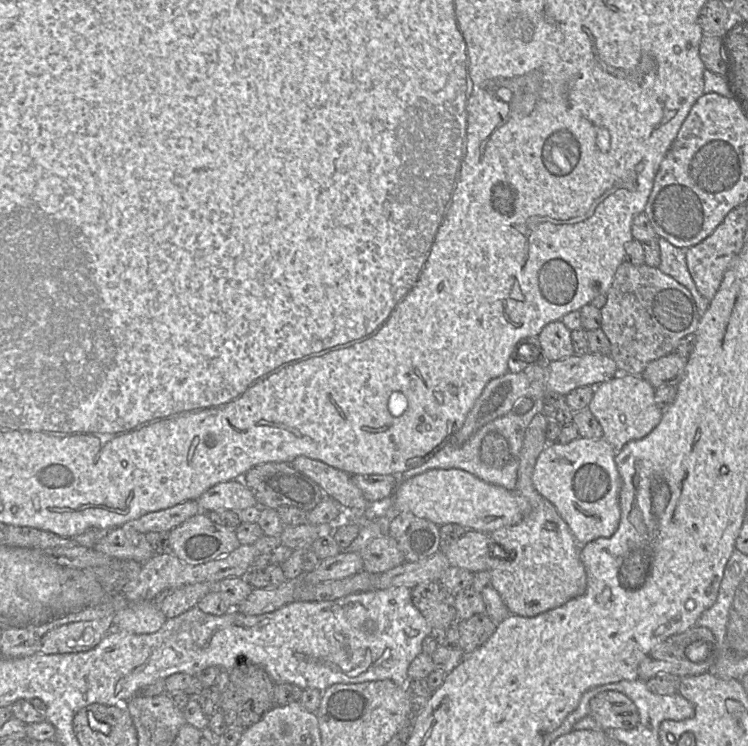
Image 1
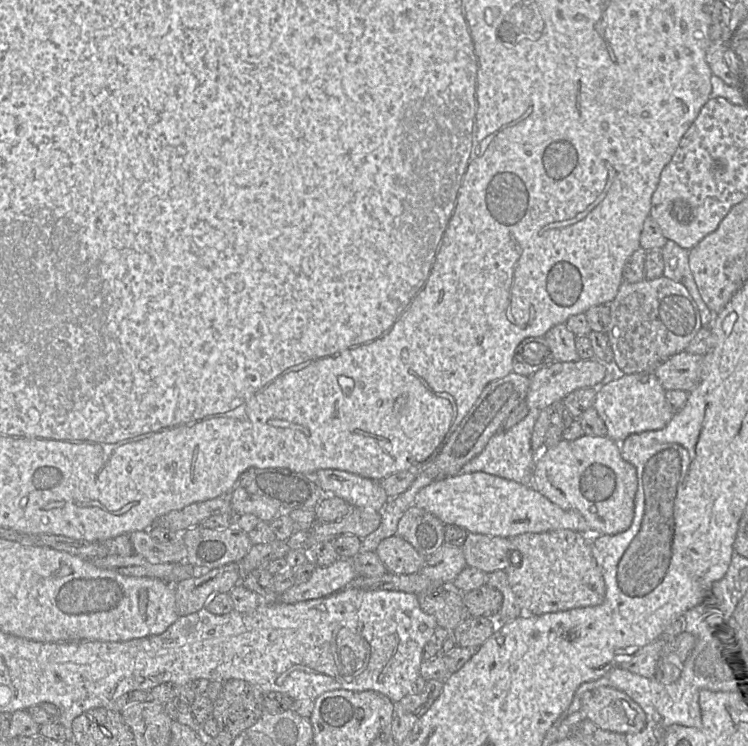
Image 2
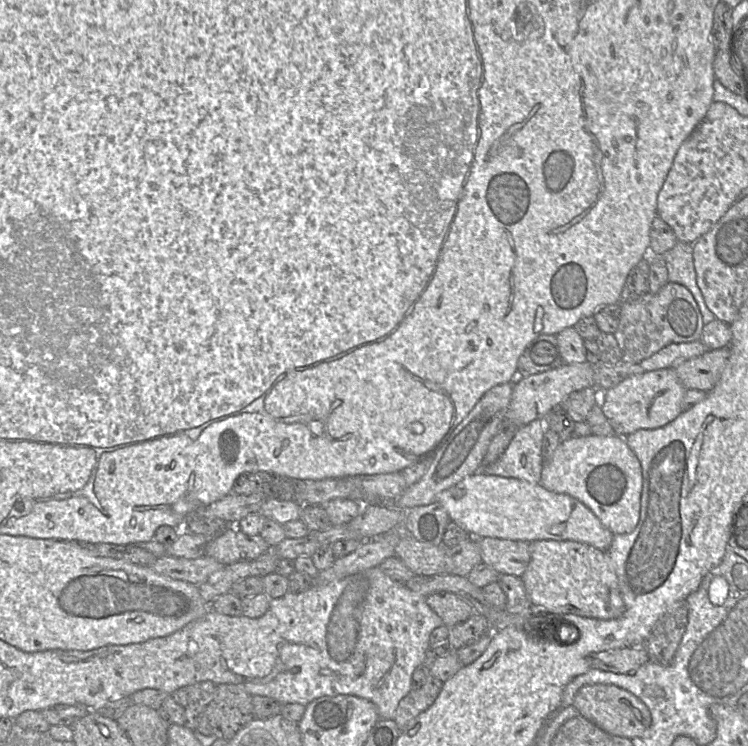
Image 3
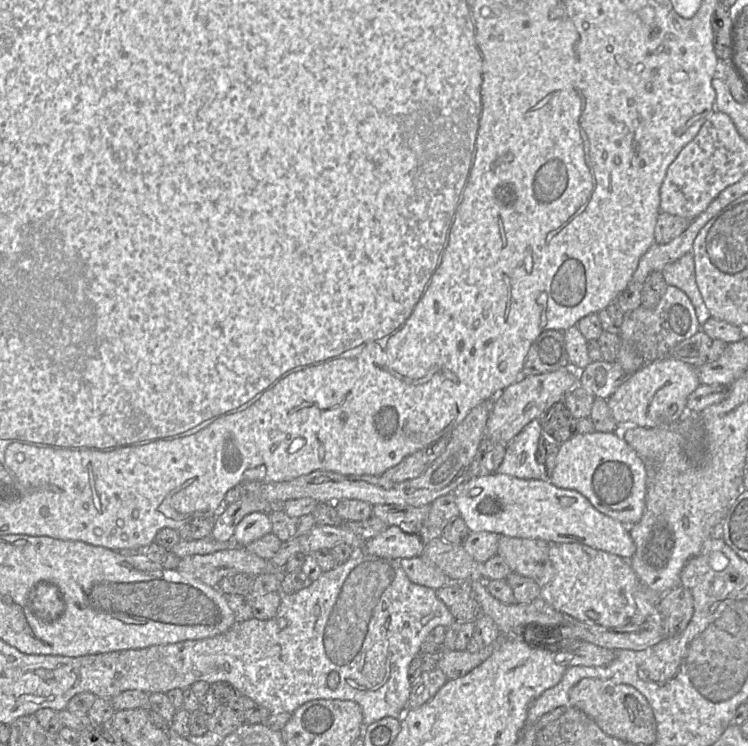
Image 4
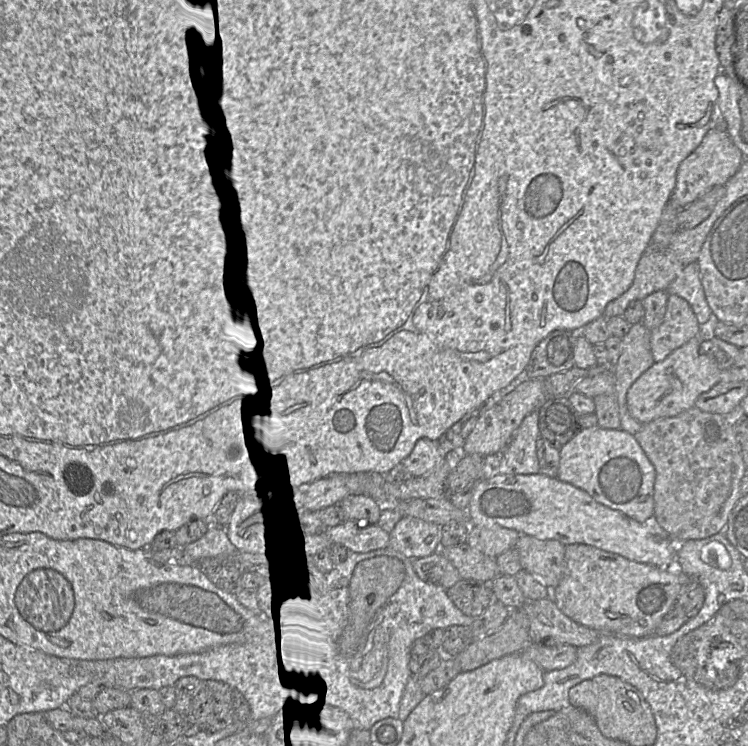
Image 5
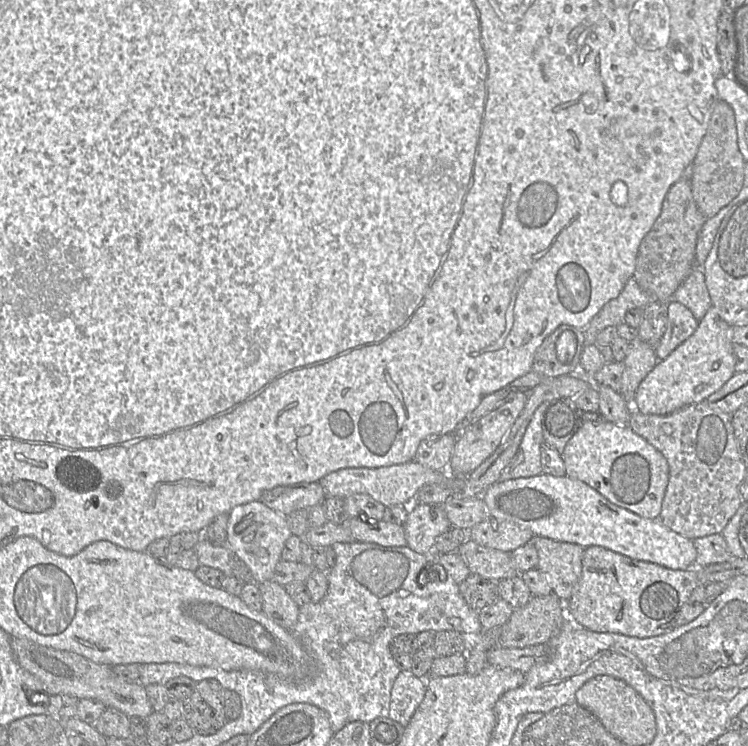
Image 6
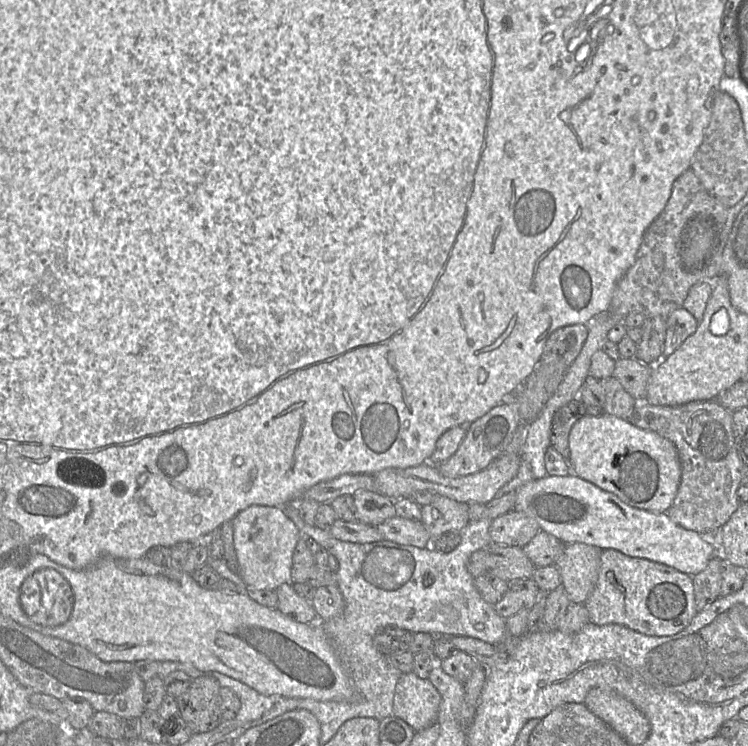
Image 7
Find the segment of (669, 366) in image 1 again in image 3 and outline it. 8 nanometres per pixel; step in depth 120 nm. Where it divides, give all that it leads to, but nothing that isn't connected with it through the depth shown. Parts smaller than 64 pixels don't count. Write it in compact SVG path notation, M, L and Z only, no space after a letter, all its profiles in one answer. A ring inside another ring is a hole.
M728 347L708 350L701 356L681 363L675 372L686 389L710 391L718 381L729 355Z

